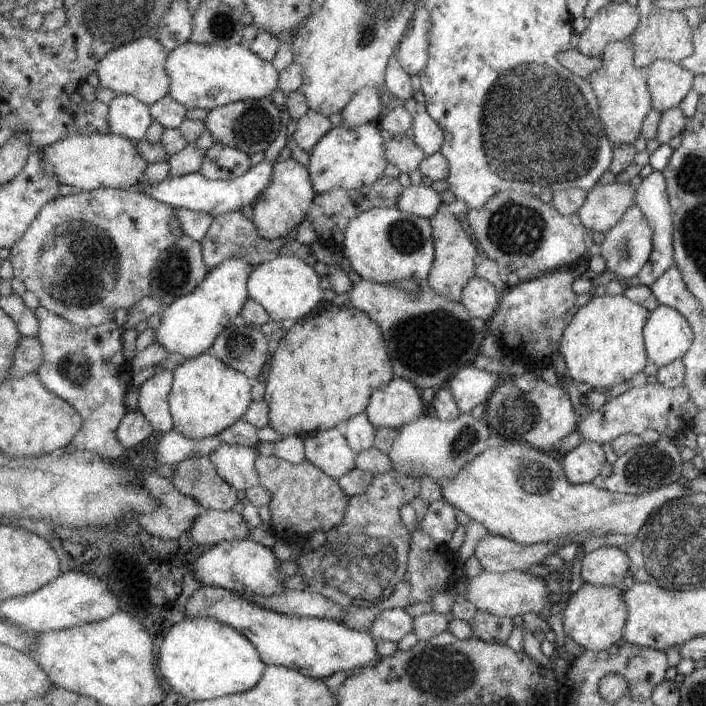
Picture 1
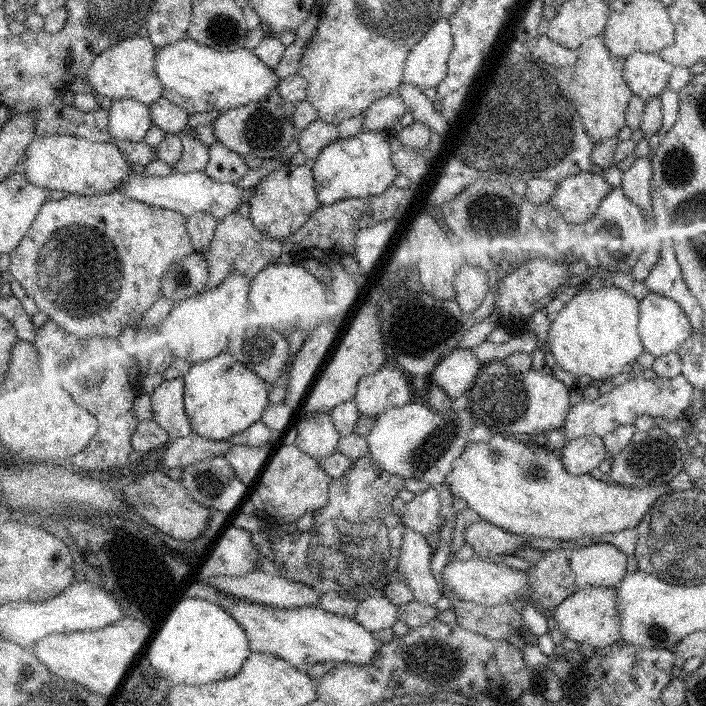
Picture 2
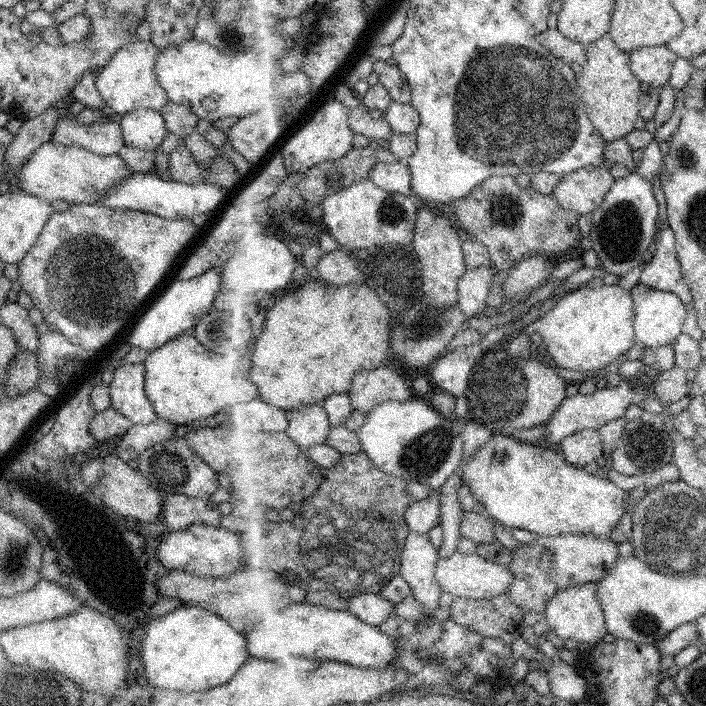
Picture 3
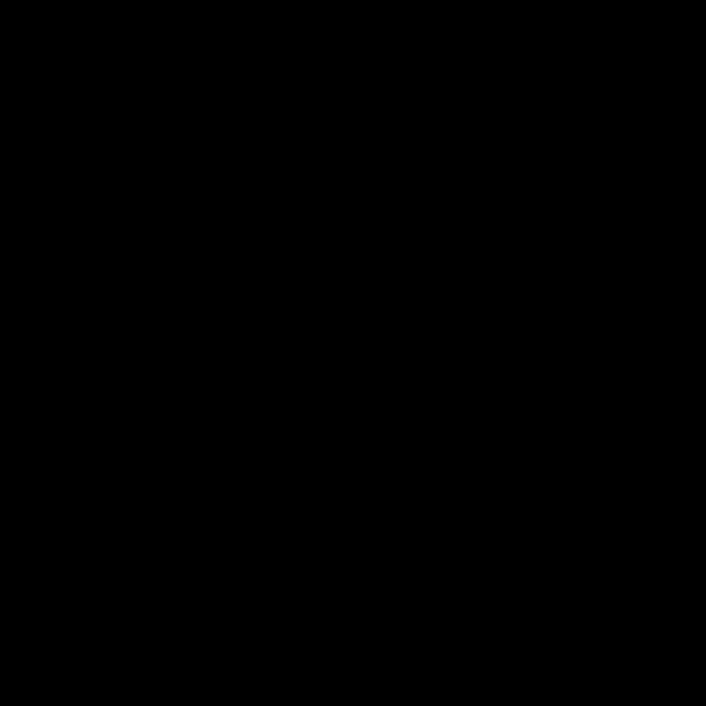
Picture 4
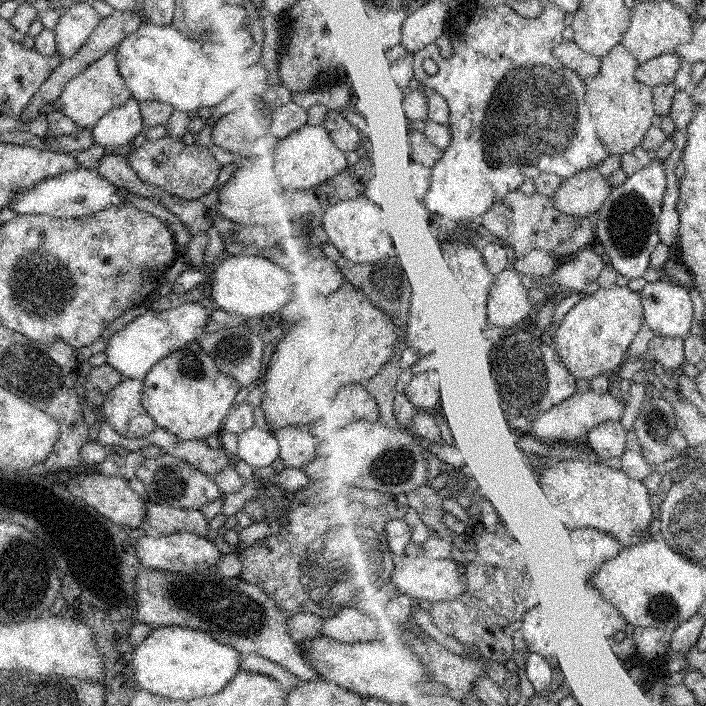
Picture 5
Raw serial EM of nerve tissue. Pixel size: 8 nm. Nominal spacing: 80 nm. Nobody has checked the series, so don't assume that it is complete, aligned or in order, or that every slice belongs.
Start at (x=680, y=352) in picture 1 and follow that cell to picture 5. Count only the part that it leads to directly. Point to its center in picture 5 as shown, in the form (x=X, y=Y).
(x=666, y=308)

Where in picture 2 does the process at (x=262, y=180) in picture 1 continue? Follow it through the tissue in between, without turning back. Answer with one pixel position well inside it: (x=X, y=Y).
(x=190, y=194)

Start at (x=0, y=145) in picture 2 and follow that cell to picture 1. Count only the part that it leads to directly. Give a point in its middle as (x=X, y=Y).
(x=12, y=158)

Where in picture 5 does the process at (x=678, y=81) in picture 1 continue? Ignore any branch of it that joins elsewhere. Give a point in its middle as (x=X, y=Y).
(x=661, y=70)

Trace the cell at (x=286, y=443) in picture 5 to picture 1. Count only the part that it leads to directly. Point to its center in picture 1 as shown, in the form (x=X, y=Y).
(x=326, y=449)

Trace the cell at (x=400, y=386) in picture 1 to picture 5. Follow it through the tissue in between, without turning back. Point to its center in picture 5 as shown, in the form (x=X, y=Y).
(x=353, y=403)

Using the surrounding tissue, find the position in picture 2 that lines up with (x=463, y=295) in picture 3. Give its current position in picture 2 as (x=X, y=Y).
(x=463, y=298)

